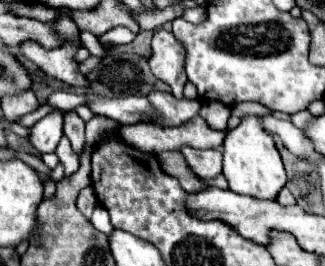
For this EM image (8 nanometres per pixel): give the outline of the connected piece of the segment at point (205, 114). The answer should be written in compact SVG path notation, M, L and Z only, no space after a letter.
M202 102L198 116L208 124L208 128L224 132L228 126L230 108L226 104L218 104L218 102Z

